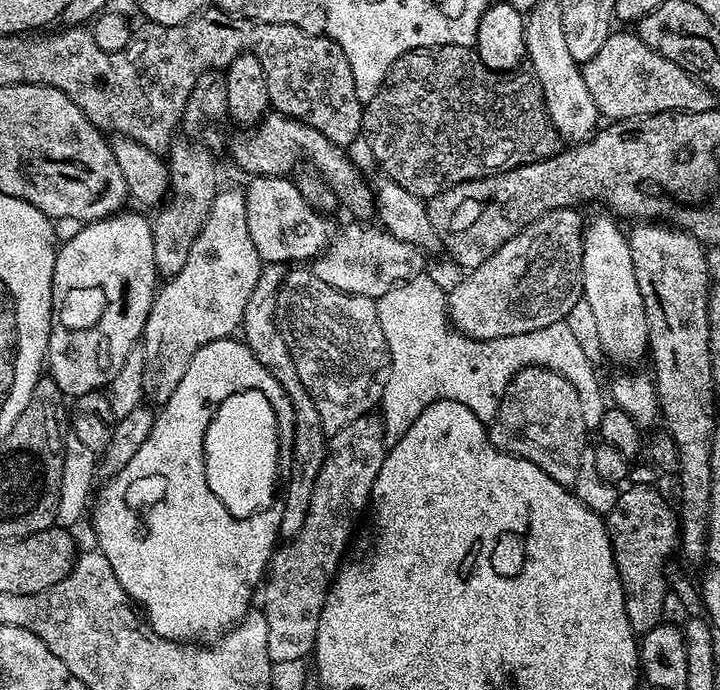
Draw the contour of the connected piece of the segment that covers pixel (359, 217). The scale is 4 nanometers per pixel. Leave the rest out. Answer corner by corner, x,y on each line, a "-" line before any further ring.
275,110
269,111
253,132
256,133
252,140
236,140
232,144
232,156
242,171
252,176
288,176
293,171
292,163
295,160
309,160
312,163
309,164
311,171
317,172
330,185
337,201
343,207
345,204
356,215
353,217
357,221
367,221
371,217
368,215
373,215
373,185
367,184
360,177
355,162
344,153
347,151
341,145
330,142
330,138
300,120
284,116

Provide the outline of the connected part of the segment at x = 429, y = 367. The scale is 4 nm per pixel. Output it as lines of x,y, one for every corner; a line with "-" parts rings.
421,274
376,301
376,309
382,314
396,312
396,320
389,319
384,330
389,365
378,415
384,421
385,445
396,444
398,438
410,430
414,418
418,418
426,406
439,400
462,402
462,406
469,408
479,420
492,421
512,376
524,368
549,368
562,374
562,378
578,390
586,426
589,430
599,429
606,409
606,392
600,389
592,360
580,345
571,323
542,326
542,330
510,334
506,338
475,340
452,327
448,319
448,305
443,299
408,300
404,304
404,291
432,292
435,288
436,284
428,274

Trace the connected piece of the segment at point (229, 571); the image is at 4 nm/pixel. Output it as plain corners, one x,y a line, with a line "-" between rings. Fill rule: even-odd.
229,338
227,340
215,340
206,346
202,346
202,350
198,350
198,354
194,354
194,358
190,358
190,366
186,366
186,374
182,374
182,382
178,382
178,387
174,389
174,394
170,394
170,398
159,409
154,426
150,430
150,434
146,438
146,442
142,442
138,454
134,454
134,458
130,458
130,462
126,462
126,466
118,475
111,477
107,481
108,484
99,492
94,500
92,512
92,528
96,531
96,540
99,551
103,552
105,558
110,562
112,572
118,578
118,582
124,587
124,593
128,595
128,599
133,605
144,607
143,615
146,617
146,623
156,635
163,640
174,640
177,642
215,642
224,633
232,627
236,621
244,617
244,613
249,611
252,600
252,591
261,587
262,581
265,579
269,564
272,563
272,553
278,547
278,537
280,529
276,524
264,524
264,520
276,520
276,516
248,516
240,519
232,516
230,510
226,508
215,496
214,490
210,490
210,486
206,482
206,466
204,465
204,435
210,426
212,416
216,412
216,408
228,396
228,392
232,392
232,388
249,388
261,391
262,394
270,394
274,396
274,403
280,404
280,395
284,393
282,386
278,384
278,378
274,378
274,374
270,374
270,370
266,368
258,360
256,355
248,349
247,344
240,338

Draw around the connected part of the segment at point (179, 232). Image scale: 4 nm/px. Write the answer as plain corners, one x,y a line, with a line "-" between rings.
173,139
172,146
166,153
170,195
163,207
159,209
160,217
152,224
156,270
164,278
182,270
190,254
190,246
196,235
200,233
201,226
206,222
206,214
218,191
216,160
212,157
215,155
195,139
180,139

